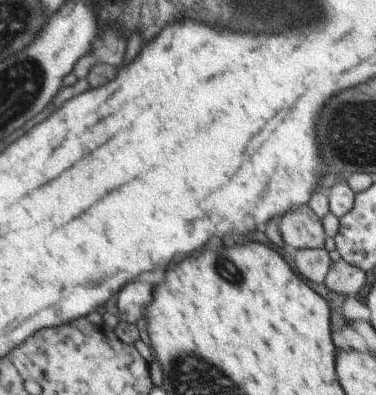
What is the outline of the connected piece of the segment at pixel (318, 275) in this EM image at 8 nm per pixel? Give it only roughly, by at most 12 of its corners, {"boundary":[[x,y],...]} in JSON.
{"boundary":[[324,248],[292,251],[298,273],[324,283],[333,265]]}

